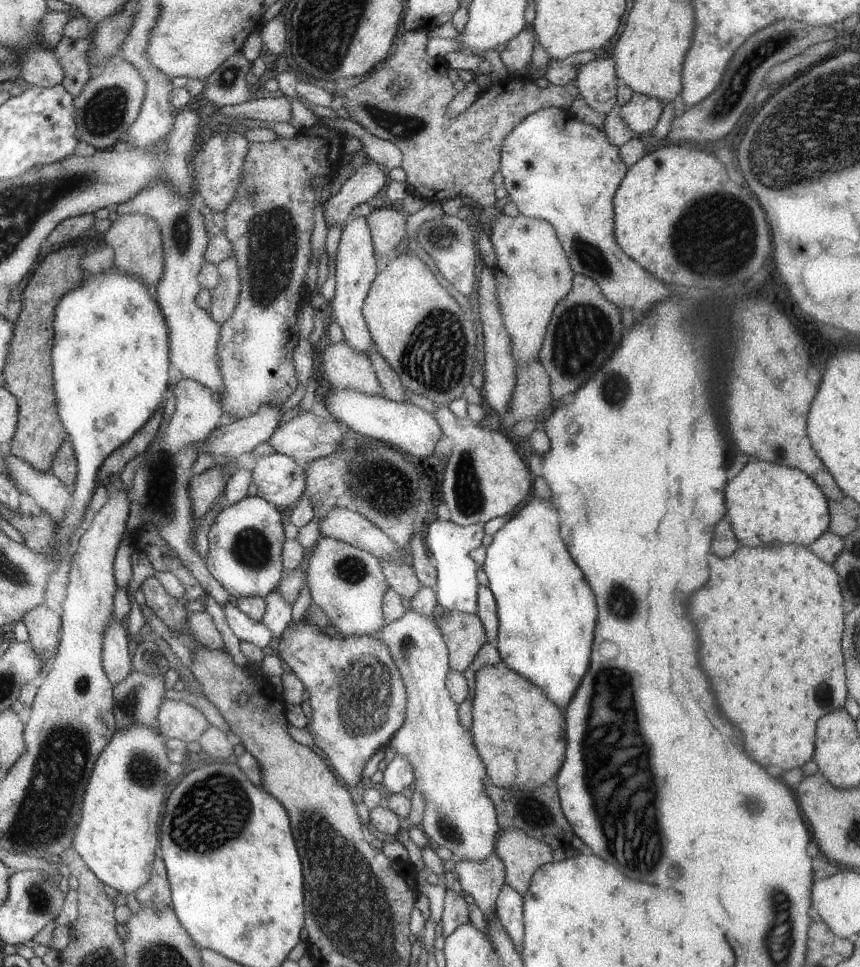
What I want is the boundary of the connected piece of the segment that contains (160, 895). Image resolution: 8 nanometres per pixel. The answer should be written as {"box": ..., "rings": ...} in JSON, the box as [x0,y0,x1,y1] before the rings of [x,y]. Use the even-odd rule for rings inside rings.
{"box":[135,854,170,909],"rings":[[[159,854],[152,861],[150,876],[147,881],[135,890],[135,899],[139,905],[152,901],[158,909],[170,906],[170,889],[166,878],[166,869]]]}

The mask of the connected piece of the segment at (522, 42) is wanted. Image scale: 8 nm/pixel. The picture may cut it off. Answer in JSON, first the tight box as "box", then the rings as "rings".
{"box":[499,25,536,77],"rings":[[[527,25],[517,36],[509,40],[505,50],[499,53],[509,77],[521,75],[523,69],[529,65],[535,41],[536,37],[530,25]]]}

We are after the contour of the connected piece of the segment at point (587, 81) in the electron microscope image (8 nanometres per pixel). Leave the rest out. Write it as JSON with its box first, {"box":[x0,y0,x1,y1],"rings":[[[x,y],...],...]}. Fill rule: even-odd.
{"box":[572,58,617,115],"rings":[[[612,58],[587,62],[572,84],[588,108],[607,115],[616,105],[617,80]]]}

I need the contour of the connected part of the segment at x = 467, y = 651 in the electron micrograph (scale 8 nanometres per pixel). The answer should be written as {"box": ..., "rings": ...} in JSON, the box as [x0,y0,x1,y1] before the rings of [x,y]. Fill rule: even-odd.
{"box":[433,613,486,673],"rings":[[[447,613],[433,618],[440,628],[448,651],[449,669],[463,673],[474,660],[477,650],[486,642],[486,633],[474,613]]]}

